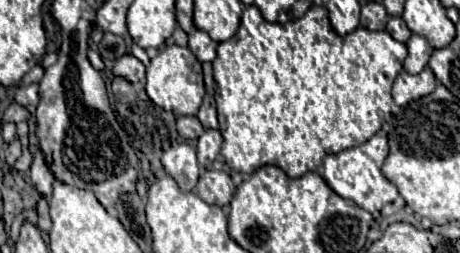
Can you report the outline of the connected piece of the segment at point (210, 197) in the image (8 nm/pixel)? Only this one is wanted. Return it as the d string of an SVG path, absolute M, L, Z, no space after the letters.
M216 169L204 171L196 185L196 193L208 205L218 205L218 207L226 207L232 201L234 189L236 187L234 187L230 175L224 171L216 171Z

